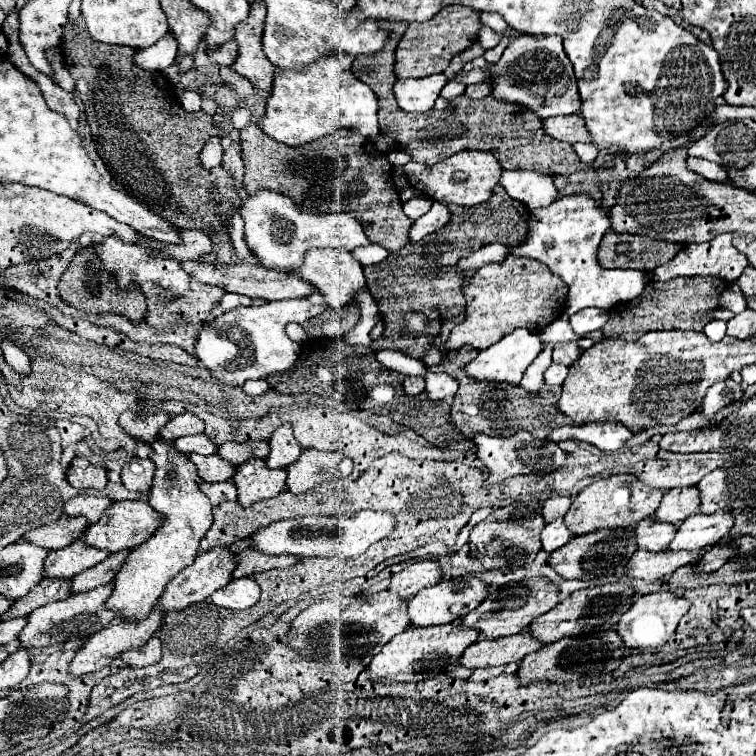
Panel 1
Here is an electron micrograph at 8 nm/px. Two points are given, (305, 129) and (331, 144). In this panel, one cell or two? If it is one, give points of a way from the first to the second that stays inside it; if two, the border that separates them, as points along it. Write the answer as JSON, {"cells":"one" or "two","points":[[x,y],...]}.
{"cells":"two","points":[[281,143],[290,147],[299,147],[300,145],[318,140],[324,135],[335,133],[340,129],[346,128],[353,129],[354,131]]}

